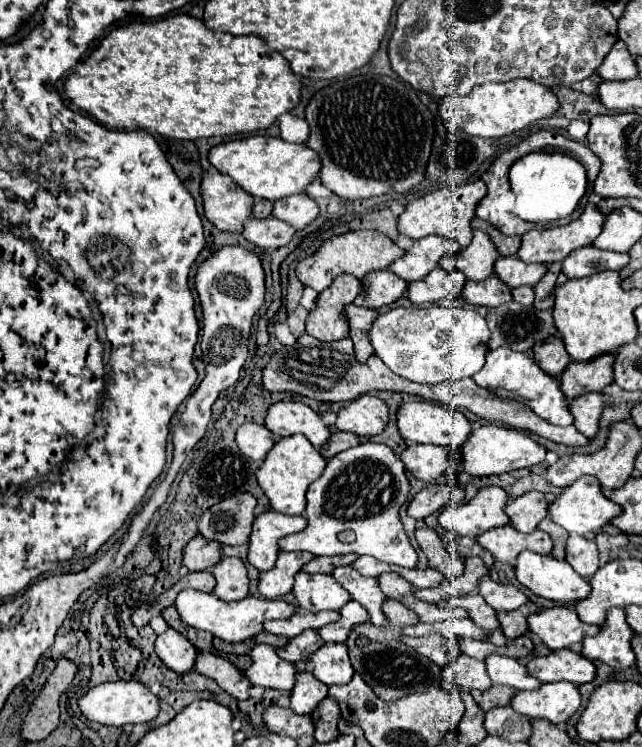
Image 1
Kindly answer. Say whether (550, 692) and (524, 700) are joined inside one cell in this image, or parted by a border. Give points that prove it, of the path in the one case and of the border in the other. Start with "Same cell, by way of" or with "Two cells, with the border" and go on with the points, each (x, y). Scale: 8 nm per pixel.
Same cell, by way of (537, 696)

